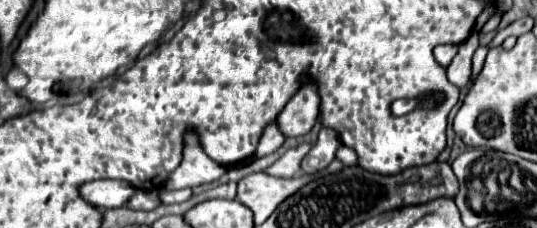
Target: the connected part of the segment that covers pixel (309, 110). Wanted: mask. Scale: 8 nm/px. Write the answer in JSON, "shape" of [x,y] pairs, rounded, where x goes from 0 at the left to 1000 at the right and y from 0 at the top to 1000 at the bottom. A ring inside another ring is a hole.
{"shape":[[[570,342],[562,360],[562,386],[551,404],[551,421],[544,421],[536,465],[518,509],[518,553],[529,596],[562,596],[577,579],[592,518],[592,474],[596,412],[581,342]]]}

